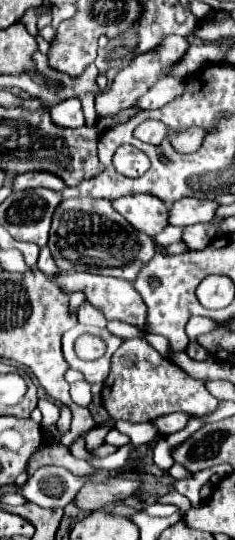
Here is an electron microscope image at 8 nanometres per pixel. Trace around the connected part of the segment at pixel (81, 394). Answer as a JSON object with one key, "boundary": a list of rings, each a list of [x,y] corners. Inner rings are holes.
{"boundary":[[[77,381],[77,383],[73,383],[73,385],[71,385],[71,399],[73,399],[73,403],[77,403],[77,405],[81,405],[81,407],[87,407],[87,405],[91,403],[91,399],[93,399],[93,395],[91,395],[91,385],[89,385],[87,381]]]}

